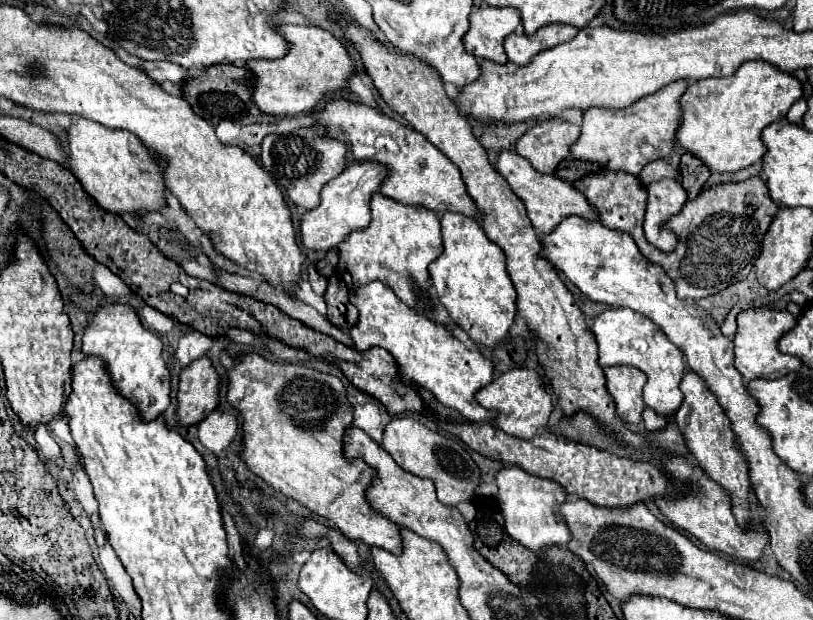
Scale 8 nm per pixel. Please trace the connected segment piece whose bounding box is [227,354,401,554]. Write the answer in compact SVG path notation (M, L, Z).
M245 354L237 360L229 374L229 406L235 408L243 418L243 450L241 458L251 472L261 476L269 486L283 492L285 496L305 504L315 514L335 522L335 526L349 540L363 540L367 546L379 546L389 552L401 552L401 536L397 524L389 518L377 514L365 500L365 488L371 484L371 468L361 460L347 462L343 458L343 432L347 422L353 420L353 406L347 400L343 382L333 374L323 374L319 370L269 362L259 354Z

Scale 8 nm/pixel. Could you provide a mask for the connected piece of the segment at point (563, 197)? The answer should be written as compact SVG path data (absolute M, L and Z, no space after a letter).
M501 150L493 168L507 180L507 184L511 186L511 190L515 192L517 198L521 198L521 202L527 208L529 220L533 224L533 228L539 234L549 234L565 216L581 216L581 218L589 218L589 220L597 220L595 210L589 206L589 202L585 200L585 196L581 192L577 192L573 188L573 184L559 180L557 176L551 174L541 174L537 170L531 168L531 164L519 156L513 150Z

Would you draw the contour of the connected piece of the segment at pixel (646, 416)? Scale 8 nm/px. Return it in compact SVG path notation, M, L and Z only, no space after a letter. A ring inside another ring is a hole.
M645 408L645 412L643 412L643 426L645 426L645 430L661 430L661 428L667 426L667 422L669 422L669 416L661 416L655 410Z

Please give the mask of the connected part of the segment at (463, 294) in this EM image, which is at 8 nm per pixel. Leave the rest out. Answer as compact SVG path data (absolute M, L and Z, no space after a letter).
M445 212L441 216L441 232L443 232L443 252L429 266L429 276L437 300L449 310L449 316L469 334L471 340L489 348L499 346L501 340L507 336L509 326L513 324L515 318L515 288L505 270L503 250L485 236L481 224L475 218L463 214Z

